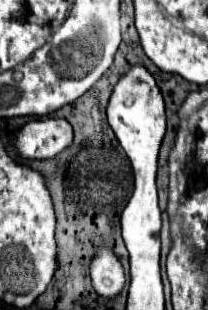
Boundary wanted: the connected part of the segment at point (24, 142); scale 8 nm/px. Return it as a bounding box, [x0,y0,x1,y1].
[16,119,72,159]

